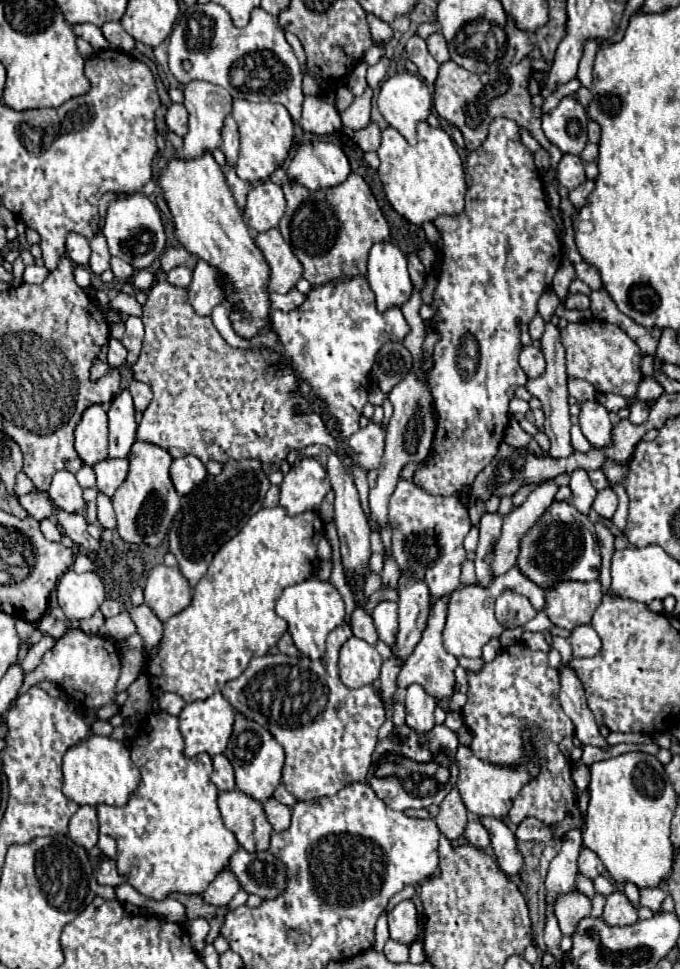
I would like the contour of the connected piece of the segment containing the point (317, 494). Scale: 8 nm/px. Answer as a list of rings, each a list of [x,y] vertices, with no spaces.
[[[312,457],[296,459],[280,485],[280,505],[290,517],[316,511],[330,489],[326,469]]]

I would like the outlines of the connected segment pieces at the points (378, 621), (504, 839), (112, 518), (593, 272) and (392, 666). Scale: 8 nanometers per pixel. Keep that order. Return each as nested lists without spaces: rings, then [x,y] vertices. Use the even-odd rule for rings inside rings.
[[[392,601],[378,603],[372,611],[372,619],[380,641],[384,641],[388,647],[394,647],[394,637],[398,633],[398,605]]]
[[[480,817],[482,825],[490,833],[492,839],[492,849],[496,853],[496,861],[500,869],[508,875],[520,875],[524,869],[524,861],[520,853],[516,851],[516,837],[514,833],[506,827],[504,821],[494,819],[494,817]]]
[[[98,493],[98,521],[104,529],[116,529],[116,515],[112,509],[112,501],[102,493]]]
[[[580,261],[574,265],[576,269],[576,277],[582,279],[586,285],[590,285],[590,289],[602,289],[602,281],[600,281],[600,273],[596,267]]]
[[[390,657],[382,663],[380,669],[380,691],[382,691],[382,699],[386,705],[394,705],[394,695],[396,695],[396,677],[402,669],[402,661],[398,661],[398,657]]]

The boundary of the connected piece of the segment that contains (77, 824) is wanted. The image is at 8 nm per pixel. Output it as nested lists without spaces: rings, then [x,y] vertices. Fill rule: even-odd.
[[[78,807],[74,817],[70,819],[70,829],[68,829],[70,839],[76,845],[82,845],[86,851],[90,851],[98,843],[98,819],[96,819],[96,809],[94,807]]]

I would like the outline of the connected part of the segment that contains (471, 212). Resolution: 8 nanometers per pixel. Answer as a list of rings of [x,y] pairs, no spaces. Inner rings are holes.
[[[498,117],[492,121],[490,125],[490,133],[486,137],[486,141],[468,155],[468,171],[470,171],[470,187],[466,193],[466,207],[458,217],[438,217],[434,221],[434,225],[440,229],[442,233],[442,241],[440,241],[440,277],[438,277],[438,287],[434,293],[434,305],[438,307],[438,313],[434,315],[436,319],[440,319],[438,323],[438,331],[442,335],[442,339],[436,343],[434,347],[434,369],[428,373],[428,385],[434,387],[434,405],[436,405],[436,431],[434,431],[434,441],[432,441],[432,449],[430,455],[426,457],[426,463],[422,467],[418,467],[414,471],[414,485],[422,485],[422,489],[426,489],[426,493],[438,493],[438,495],[460,495],[462,489],[466,485],[470,485],[474,481],[474,477],[494,459],[494,455],[498,453],[498,445],[504,439],[504,429],[508,427],[508,403],[514,397],[514,389],[524,385],[528,381],[526,373],[520,369],[518,365],[518,355],[520,355],[520,329],[518,323],[528,323],[538,311],[536,311],[536,303],[542,297],[542,293],[548,289],[548,271],[554,273],[560,267],[562,261],[562,243],[558,241],[558,233],[556,233],[556,223],[552,219],[552,213],[546,205],[544,199],[544,185],[538,177],[534,159],[532,159],[532,151],[528,147],[522,145],[520,141],[520,127],[504,117]]]

